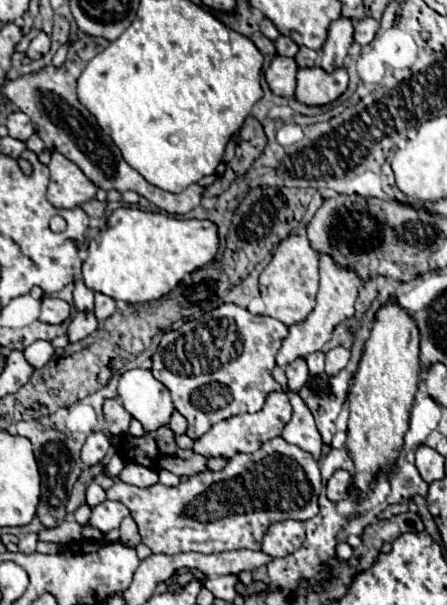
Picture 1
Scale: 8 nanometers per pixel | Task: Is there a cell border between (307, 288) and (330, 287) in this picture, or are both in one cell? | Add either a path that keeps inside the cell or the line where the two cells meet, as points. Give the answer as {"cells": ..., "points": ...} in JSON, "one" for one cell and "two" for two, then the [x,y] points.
{"cells":"two","points":[[288,327],[307,320],[312,309],[316,306],[316,297],[320,288],[318,255]]}

